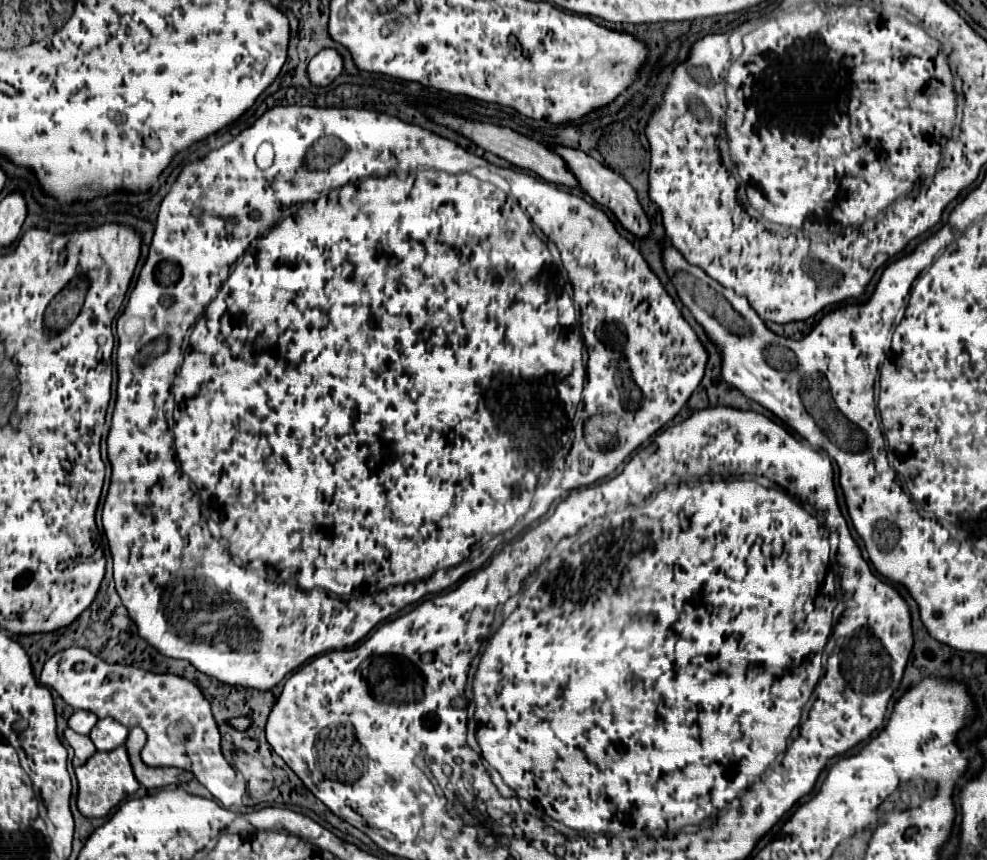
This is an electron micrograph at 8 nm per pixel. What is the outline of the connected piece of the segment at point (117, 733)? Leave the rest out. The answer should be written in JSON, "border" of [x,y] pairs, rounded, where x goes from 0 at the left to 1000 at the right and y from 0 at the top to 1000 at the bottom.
{"border":[[[108,834],[108,836],[98,838],[98,843],[94,845],[90,857],[100,873],[114,873],[127,864],[129,852],[131,852],[131,848],[127,848],[127,843]]]}

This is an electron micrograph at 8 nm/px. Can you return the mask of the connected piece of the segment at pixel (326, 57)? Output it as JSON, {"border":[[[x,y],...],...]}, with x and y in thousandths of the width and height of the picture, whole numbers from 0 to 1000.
{"border":[[[341,57],[323,59],[313,71],[313,78],[311,78],[313,92],[317,94],[317,99],[323,99],[323,101],[333,99],[345,83],[348,83],[348,66],[343,64]]]}

